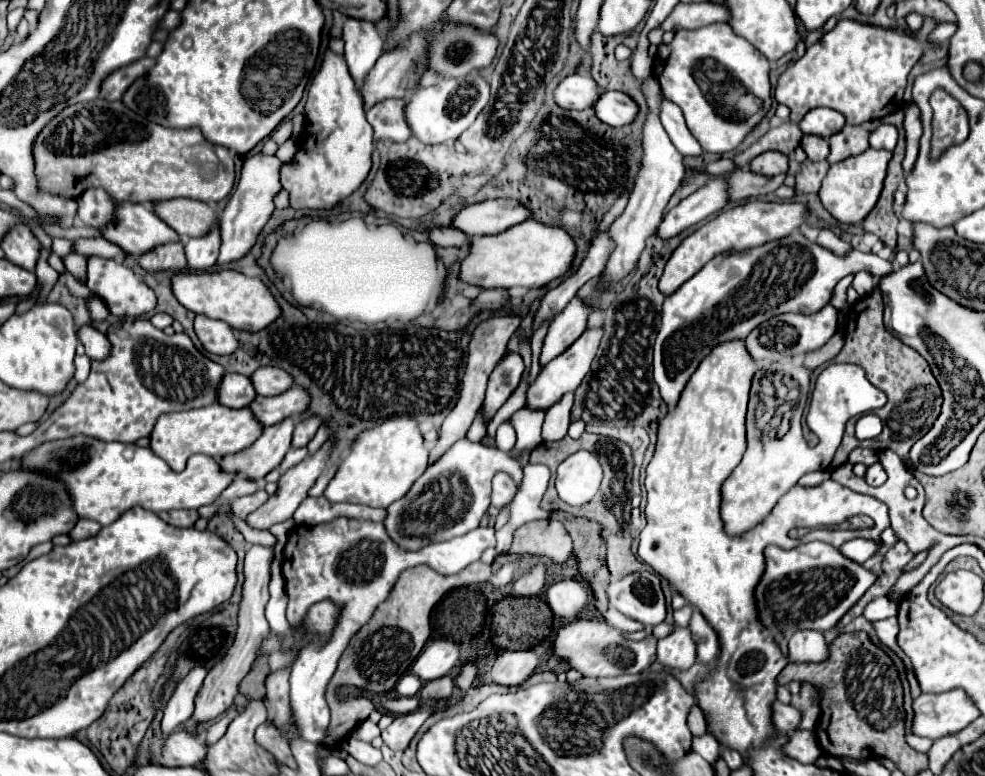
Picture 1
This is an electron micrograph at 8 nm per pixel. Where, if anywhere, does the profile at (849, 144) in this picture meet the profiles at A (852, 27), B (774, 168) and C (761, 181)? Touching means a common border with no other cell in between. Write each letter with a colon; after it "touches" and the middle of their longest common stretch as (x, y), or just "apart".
A: touches (863, 121)
B: apart
C: apart

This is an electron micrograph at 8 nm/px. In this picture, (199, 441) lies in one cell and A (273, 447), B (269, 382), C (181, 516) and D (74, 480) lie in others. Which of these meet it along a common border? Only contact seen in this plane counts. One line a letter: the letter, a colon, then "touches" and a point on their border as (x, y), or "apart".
A: touches (244, 448)
B: apart
C: apart
D: touches (186, 460)

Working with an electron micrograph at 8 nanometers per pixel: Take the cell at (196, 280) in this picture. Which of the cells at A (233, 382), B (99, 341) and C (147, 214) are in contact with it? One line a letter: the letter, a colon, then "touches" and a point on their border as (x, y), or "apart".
A: apart
B: apart
C: apart

